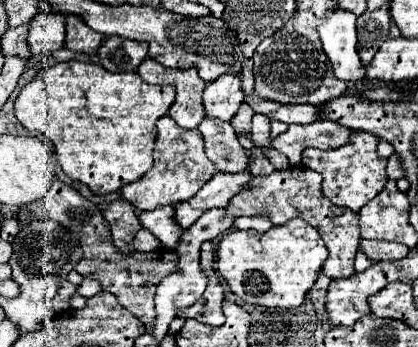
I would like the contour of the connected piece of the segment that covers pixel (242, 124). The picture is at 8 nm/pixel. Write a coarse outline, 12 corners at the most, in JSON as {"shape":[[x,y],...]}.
{"shape":[[246,102],[232,118],[232,128],[244,148],[252,150],[250,120],[254,112]]}

